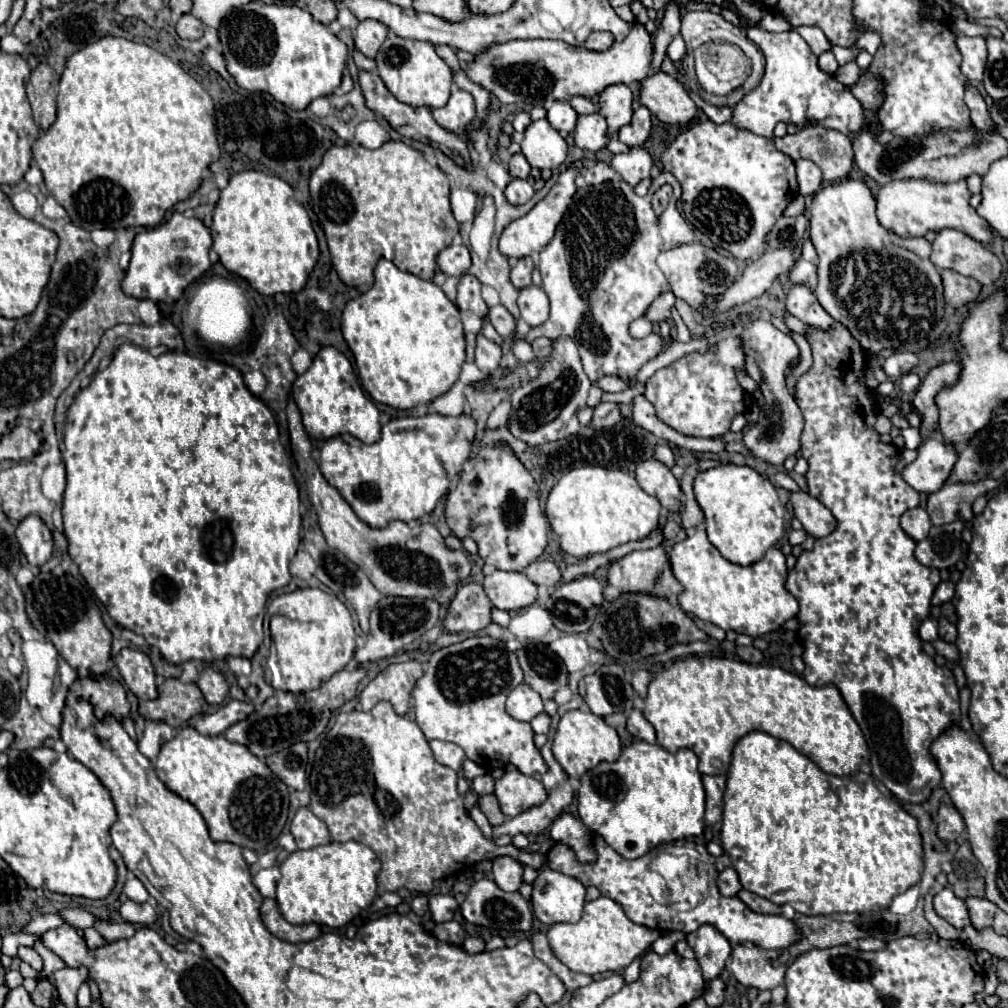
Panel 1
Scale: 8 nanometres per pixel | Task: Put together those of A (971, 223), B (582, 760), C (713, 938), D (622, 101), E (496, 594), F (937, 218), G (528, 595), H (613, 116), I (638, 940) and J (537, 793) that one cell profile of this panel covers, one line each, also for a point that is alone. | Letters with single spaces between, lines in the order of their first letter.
A F
B
C
D H
E G
I
J

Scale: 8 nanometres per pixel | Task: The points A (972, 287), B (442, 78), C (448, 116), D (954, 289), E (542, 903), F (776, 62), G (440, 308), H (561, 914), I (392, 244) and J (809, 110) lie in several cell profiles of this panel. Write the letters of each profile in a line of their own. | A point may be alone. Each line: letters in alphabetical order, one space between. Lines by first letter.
A D
B
C
E H
F J
G
I

